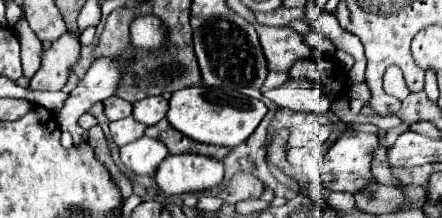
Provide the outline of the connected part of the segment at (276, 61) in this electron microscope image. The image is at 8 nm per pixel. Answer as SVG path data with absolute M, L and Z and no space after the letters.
M257 27L257 33L259 33L259 41L261 41L261 47L263 47L263 55L267 59L267 69L269 71L275 71L275 73L285 73L291 69L291 65L297 61L297 59L307 59L311 57L311 47L305 43L305 37L289 27Z

